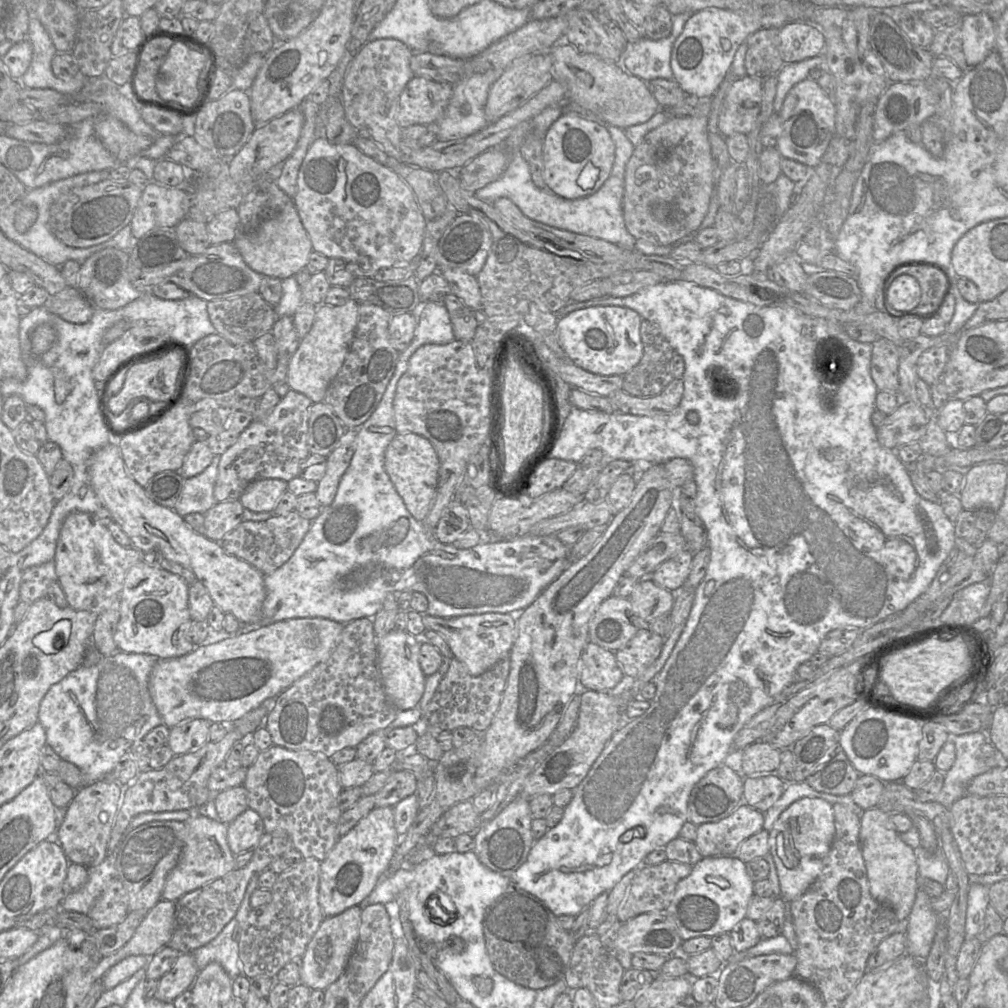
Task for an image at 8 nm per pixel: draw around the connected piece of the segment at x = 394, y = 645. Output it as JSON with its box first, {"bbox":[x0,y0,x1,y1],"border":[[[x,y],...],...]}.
{"bbox":[377,629,425,710],"border":[[[395,629],[383,637],[377,638],[377,653],[380,674],[384,690],[397,710],[408,710],[418,707],[425,689],[425,679],[420,663],[421,639],[405,630]]]}

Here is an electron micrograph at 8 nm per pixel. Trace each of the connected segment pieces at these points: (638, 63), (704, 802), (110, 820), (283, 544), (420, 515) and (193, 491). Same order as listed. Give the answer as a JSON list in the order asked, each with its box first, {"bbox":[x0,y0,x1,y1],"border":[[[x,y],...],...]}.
[{"bbox":[621,14,692,82],"border":[[[692,14],[673,15],[671,33],[665,38],[651,40],[643,36],[636,42],[628,42],[622,51],[621,66],[645,82],[656,78],[672,79],[670,65],[672,48]]]},{"bbox":[688,763,743,826],"border":[[[724,763],[705,774],[688,800],[688,821],[696,826],[730,816],[743,802],[743,779]]]},{"bbox":[56,778,124,868],"border":[[[103,778],[76,790],[76,794],[63,812],[56,831],[56,840],[71,863],[87,868],[99,865],[108,855],[108,843],[118,813],[124,786],[111,778]]]},{"bbox":[219,510,312,576],"border":[[[293,510],[286,515],[273,515],[264,521],[243,521],[219,543],[228,554],[248,562],[266,576],[290,559],[310,529],[311,523],[312,521]]]},{"bbox":[385,433,439,521],"border":[[[398,433],[386,448],[385,470],[412,516],[423,521],[436,495],[439,459],[431,442],[416,433]]]},{"bbox":[174,455,221,517],"border":[[[214,455],[211,464],[203,472],[184,480],[181,495],[174,508],[181,517],[193,512],[204,514],[217,503],[214,487],[220,457],[221,455]]]}]

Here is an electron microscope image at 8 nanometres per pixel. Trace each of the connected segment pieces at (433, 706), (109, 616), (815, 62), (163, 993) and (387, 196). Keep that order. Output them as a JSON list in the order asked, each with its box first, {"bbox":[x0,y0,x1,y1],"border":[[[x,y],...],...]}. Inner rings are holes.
[{"bbox":[422,657,510,736],"border":[[[509,657],[498,661],[490,669],[478,676],[468,673],[466,666],[457,658],[450,659],[448,671],[440,681],[432,699],[422,710],[426,732],[437,736],[441,731],[468,727],[483,734],[497,712],[510,671]]]},{"bbox":[92,597,120,657],"border":[[[120,597],[109,608],[98,614],[95,623],[92,642],[103,657],[112,656],[120,651],[114,641],[119,619]]]},{"bbox":[773,55,825,113],"border":[[[823,55],[800,62],[786,63],[776,73],[777,88],[773,103],[774,113],[779,113],[786,95],[797,83],[808,78],[809,72],[825,62]]]},{"bbox":[154,953,199,1003],"border":[[[181,953],[172,968],[158,980],[154,998],[173,1003],[176,997],[191,988],[199,971],[192,953]]]},{"bbox":[293,137,427,278],"border":[[[317,137],[299,169],[293,202],[313,250],[329,259],[344,260],[347,270],[356,278],[373,278],[382,268],[408,267],[422,248],[427,221],[413,190],[398,174],[365,155],[354,144],[337,145]]]}]

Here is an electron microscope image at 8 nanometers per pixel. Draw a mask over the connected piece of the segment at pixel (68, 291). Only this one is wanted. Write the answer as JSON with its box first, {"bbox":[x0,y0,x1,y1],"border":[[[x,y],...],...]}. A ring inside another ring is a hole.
{"bbox":[44,287,94,324],"border":[[[66,287],[59,293],[49,296],[44,306],[50,313],[74,324],[87,323],[94,311],[91,303],[75,287]]]}

